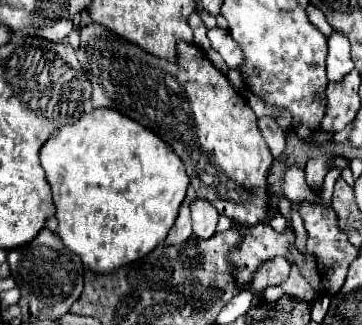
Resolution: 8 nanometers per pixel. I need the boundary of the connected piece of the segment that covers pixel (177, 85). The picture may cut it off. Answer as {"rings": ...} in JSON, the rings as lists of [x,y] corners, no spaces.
{"rings":[[[86,23],[80,29],[80,47],[76,53],[86,77],[94,87],[92,107],[116,109],[122,115],[140,121],[140,125],[152,129],[156,135],[168,141],[168,145],[172,145],[172,149],[184,161],[190,185],[194,187],[198,199],[206,199],[218,209],[220,215],[232,217],[244,225],[256,225],[258,221],[268,219],[270,209],[266,195],[266,175],[274,157],[258,131],[256,115],[248,107],[244,95],[230,85],[226,75],[210,63],[198,45],[178,41],[176,61],[164,61],[142,51],[132,41],[112,33],[98,23]]]}

